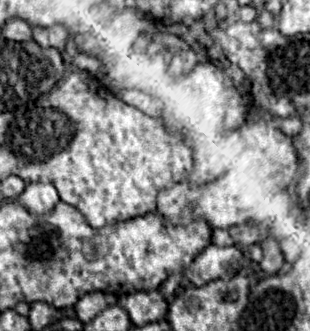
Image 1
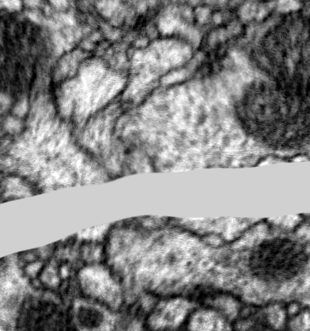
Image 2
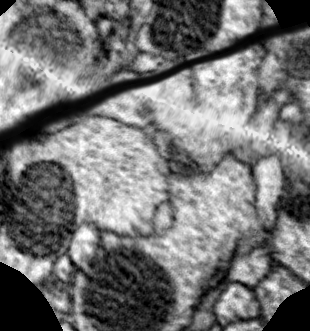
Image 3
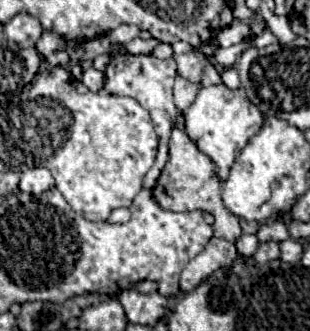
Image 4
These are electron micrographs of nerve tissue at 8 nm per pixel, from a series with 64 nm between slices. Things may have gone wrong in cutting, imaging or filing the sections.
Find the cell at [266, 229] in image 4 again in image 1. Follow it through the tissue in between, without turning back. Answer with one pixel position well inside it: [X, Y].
[245, 235]

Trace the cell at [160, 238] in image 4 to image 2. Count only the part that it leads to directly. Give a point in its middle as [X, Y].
[268, 264]

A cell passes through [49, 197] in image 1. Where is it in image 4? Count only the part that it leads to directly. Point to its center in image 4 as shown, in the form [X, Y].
[35, 181]

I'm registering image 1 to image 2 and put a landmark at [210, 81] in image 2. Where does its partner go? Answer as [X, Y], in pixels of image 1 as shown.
[99, 101]

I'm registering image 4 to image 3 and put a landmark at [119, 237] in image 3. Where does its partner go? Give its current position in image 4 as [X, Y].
[66, 206]

